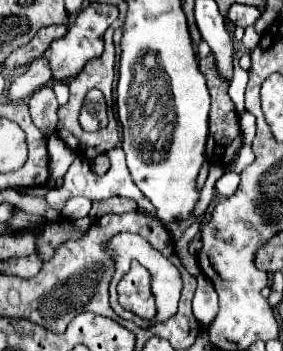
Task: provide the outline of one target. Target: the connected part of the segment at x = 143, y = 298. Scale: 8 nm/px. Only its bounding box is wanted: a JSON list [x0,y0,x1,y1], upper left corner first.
[117,262,155,318]

